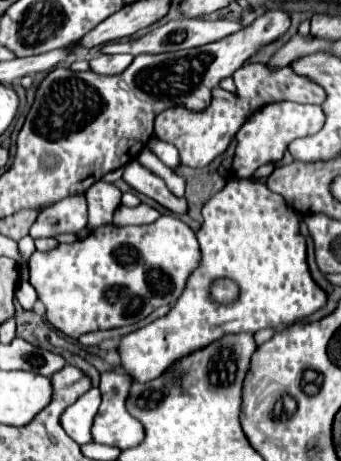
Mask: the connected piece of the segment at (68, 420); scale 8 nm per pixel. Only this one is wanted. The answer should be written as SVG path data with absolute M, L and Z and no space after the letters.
M93 387L89 389L85 395L81 395L63 415L61 415L61 425L67 431L67 435L79 443L79 445L87 445L93 443L93 435L91 435L91 423L99 411L99 389Z

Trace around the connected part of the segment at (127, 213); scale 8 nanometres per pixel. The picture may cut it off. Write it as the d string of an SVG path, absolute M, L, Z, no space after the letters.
M141 203L137 207L119 207L115 211L115 217L113 217L113 225L147 225L147 223L153 223L155 219L159 219L159 211Z

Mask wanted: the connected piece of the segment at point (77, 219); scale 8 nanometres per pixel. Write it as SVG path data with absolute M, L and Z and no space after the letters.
M65 197L59 203L43 209L37 221L31 225L29 235L55 237L61 233L77 233L87 227L87 203L83 197Z

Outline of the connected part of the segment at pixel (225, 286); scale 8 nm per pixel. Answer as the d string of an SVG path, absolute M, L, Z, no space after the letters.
M217 281L211 289L211 297L217 303L231 303L235 299L235 295L237 295L237 287L231 281Z

